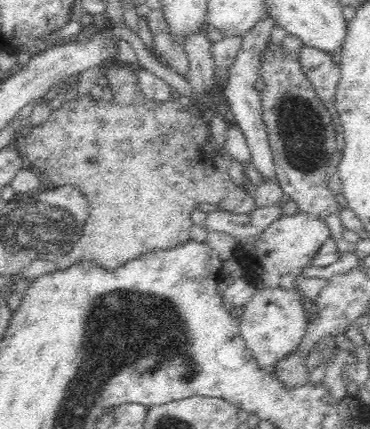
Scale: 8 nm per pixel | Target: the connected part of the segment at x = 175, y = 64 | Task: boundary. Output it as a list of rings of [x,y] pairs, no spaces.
[[[167,31],[156,33],[152,37],[154,39],[152,51],[157,53],[162,62],[174,71],[174,73],[186,79],[188,71],[190,71],[190,63],[181,43],[176,42],[174,37]]]

